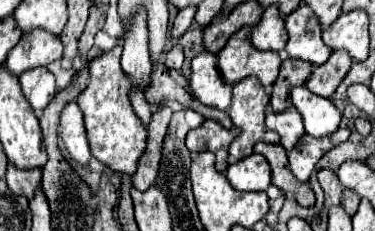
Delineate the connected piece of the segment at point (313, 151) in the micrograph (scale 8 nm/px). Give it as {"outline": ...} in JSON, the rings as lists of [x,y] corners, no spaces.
{"outline":[[[343,127],[333,135],[327,135],[325,139],[313,139],[311,135],[303,135],[299,139],[299,143],[289,151],[289,165],[291,165],[291,173],[297,177],[297,181],[307,183],[311,171],[315,169],[317,161],[331,151],[333,147],[341,145],[343,141],[347,141],[349,137],[349,129]]]}

